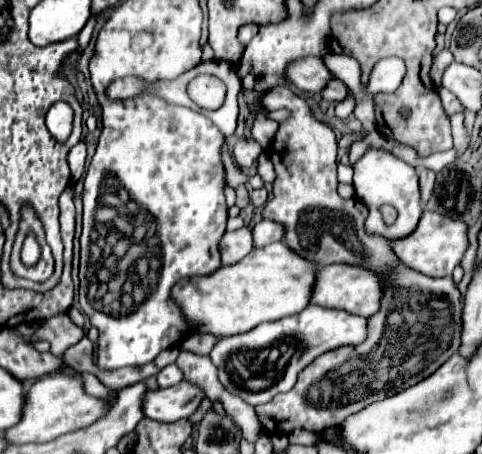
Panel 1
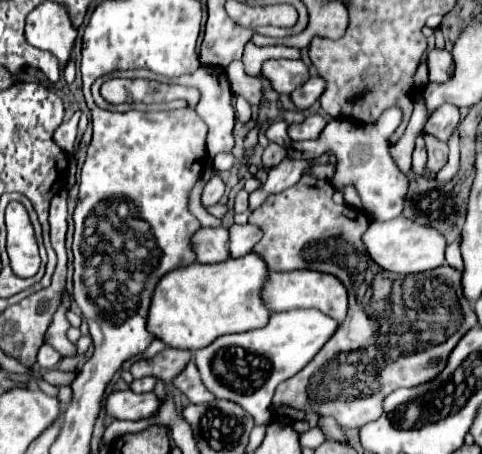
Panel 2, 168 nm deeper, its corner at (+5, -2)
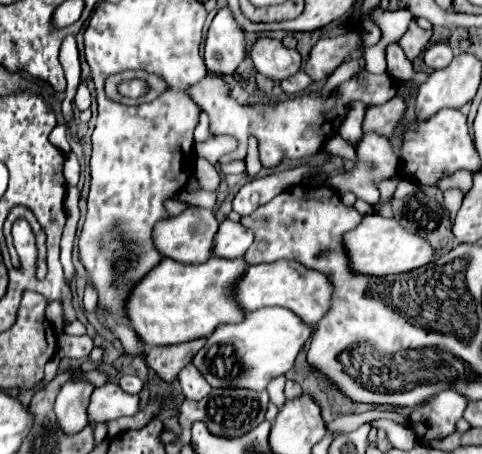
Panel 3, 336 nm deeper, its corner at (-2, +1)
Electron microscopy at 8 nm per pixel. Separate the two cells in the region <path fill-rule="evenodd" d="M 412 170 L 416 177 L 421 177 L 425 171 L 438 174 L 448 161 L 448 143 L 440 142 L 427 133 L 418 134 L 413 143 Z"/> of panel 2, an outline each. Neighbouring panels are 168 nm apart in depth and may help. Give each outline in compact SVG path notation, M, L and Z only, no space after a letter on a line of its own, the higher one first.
M424 133L418 134L413 143L414 149L412 152L412 170L416 173L416 177L421 177L426 171L427 151L424 143Z
M424 133L424 143L427 151L426 171L427 173L438 174L448 161L448 143L440 142L427 133Z

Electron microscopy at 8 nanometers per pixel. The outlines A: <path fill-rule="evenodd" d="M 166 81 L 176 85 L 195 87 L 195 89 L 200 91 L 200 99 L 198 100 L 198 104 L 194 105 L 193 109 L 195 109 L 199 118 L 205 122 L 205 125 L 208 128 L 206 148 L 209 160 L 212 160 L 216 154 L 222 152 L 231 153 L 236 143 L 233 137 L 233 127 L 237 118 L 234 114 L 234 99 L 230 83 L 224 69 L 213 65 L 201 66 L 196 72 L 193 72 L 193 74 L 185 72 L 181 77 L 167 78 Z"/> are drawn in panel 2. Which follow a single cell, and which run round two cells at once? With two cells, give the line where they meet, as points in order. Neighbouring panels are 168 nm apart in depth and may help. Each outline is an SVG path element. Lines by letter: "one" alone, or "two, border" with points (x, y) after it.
A: one

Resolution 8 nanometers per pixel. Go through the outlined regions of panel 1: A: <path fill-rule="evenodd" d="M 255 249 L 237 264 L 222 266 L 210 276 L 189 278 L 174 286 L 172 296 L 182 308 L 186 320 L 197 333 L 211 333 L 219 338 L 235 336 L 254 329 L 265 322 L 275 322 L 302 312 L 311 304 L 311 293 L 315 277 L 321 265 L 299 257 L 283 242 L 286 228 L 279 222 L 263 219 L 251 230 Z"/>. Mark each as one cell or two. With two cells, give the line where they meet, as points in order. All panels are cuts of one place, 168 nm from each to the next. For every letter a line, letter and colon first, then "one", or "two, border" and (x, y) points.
A: two, border (282, 241), (273, 241), (268, 245), (255, 249)

